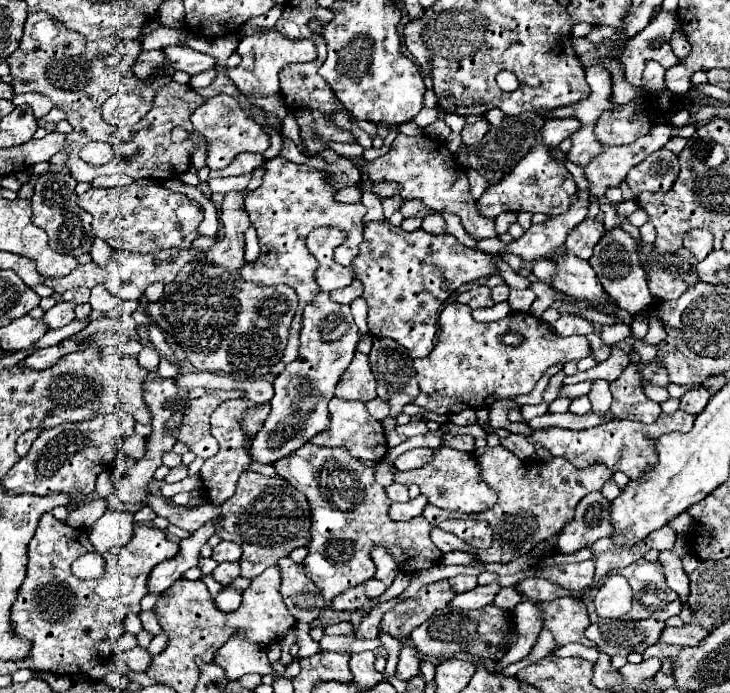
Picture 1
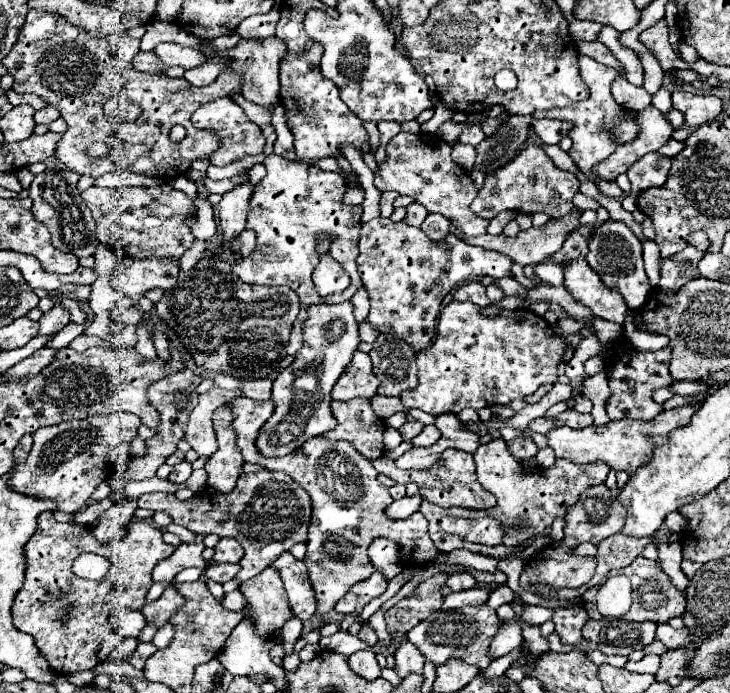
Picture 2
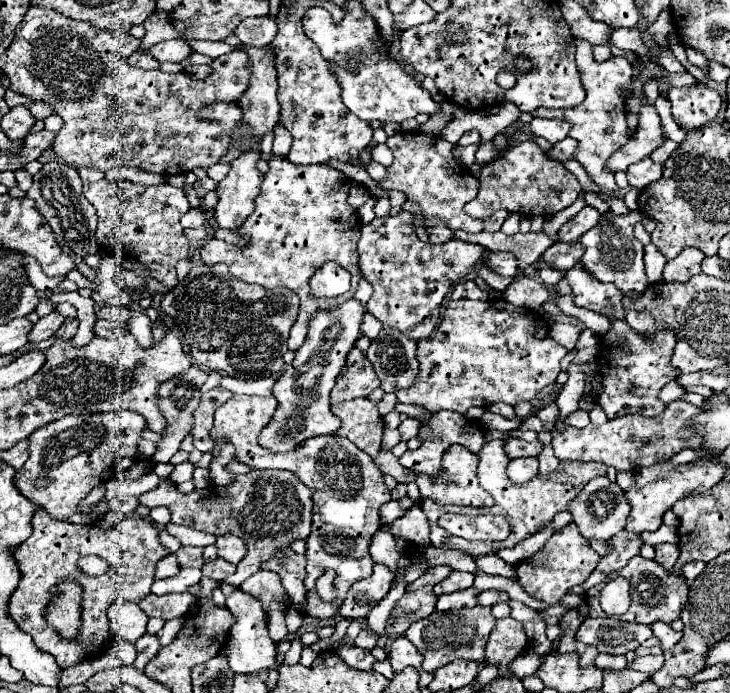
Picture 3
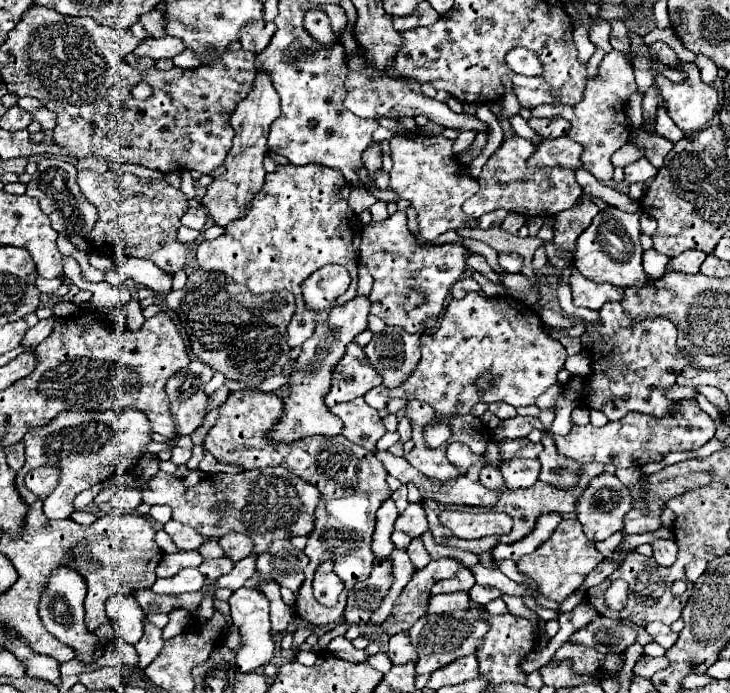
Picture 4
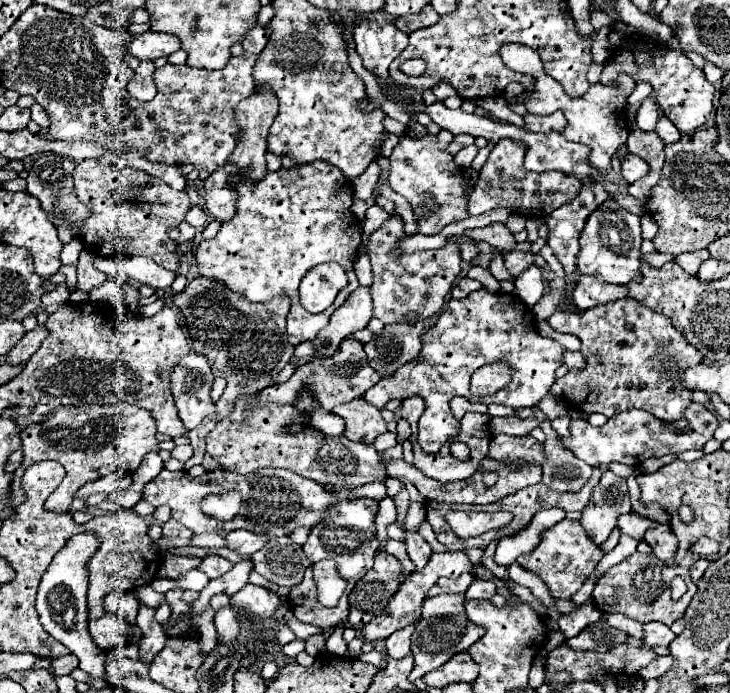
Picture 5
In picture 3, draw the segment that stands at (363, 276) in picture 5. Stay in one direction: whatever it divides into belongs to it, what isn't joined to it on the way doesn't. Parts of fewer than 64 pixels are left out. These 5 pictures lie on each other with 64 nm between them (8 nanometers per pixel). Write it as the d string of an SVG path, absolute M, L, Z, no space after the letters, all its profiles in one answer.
M362 278L362 280L360 280L360 284L358 284L358 290L356 290L354 298L356 298L356 300L360 300L362 304L366 304L370 296L372 296L372 284L370 284L366 278Z

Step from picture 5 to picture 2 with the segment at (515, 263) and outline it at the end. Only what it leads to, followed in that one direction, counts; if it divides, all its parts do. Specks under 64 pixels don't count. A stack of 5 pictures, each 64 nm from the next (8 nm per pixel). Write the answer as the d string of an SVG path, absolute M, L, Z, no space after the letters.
M374 218L362 224L360 230L358 270L370 294L370 322L380 332L400 336L412 344L414 352L420 352L428 348L436 334L444 296L476 276L510 276L512 258L502 252L464 244L454 234L448 234L442 242L432 242L420 228L408 226L406 220L392 222L390 218Z

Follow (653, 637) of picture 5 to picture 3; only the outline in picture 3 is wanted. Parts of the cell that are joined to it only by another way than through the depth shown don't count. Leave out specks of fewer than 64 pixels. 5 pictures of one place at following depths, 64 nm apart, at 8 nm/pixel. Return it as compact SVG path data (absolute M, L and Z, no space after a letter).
M656 622L656 624L652 624L652 634L660 640L662 650L672 648L672 646L680 640L680 636L682 636L682 632L674 632L674 630L672 630L668 624L664 624L664 622Z

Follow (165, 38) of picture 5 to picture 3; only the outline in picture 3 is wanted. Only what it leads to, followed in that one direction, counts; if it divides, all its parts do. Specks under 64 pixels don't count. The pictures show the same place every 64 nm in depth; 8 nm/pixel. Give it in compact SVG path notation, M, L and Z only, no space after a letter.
M172 38L172 40L158 42L158 44L150 46L144 52L154 56L158 62L180 62L180 60L184 60L192 52L192 48L184 40L174 40Z

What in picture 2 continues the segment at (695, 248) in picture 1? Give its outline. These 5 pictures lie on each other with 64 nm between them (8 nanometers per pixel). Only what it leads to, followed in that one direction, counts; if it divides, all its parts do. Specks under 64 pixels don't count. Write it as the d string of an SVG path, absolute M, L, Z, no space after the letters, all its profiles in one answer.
M693 232L687 238L689 245L698 248L698 250L706 253L708 246L710 245L709 238L705 232Z

